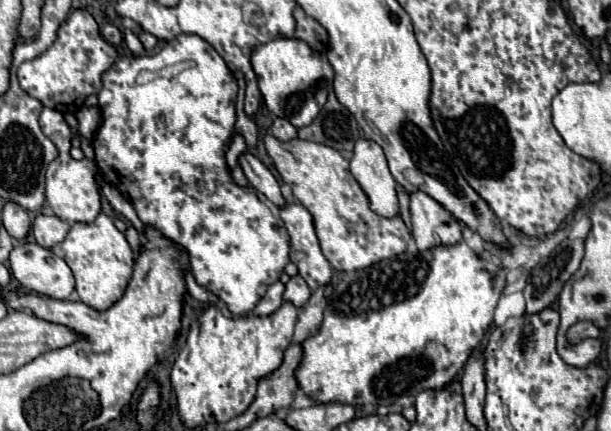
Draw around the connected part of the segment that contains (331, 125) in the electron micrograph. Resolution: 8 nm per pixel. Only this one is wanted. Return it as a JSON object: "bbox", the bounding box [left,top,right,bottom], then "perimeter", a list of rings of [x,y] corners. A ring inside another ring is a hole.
{"bbox":[299,93,361,151],"perimeter":[[[329,93],[321,113],[313,119],[311,125],[299,129],[299,137],[329,145],[333,149],[351,151],[355,141],[361,137],[361,131],[355,117],[337,101],[335,93]]]}

